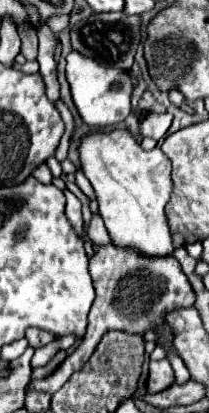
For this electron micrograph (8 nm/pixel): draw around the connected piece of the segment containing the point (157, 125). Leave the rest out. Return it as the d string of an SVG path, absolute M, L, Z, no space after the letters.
M148 112L140 120L140 132L142 136L150 136L150 138L164 138L170 124L172 124L170 112Z

